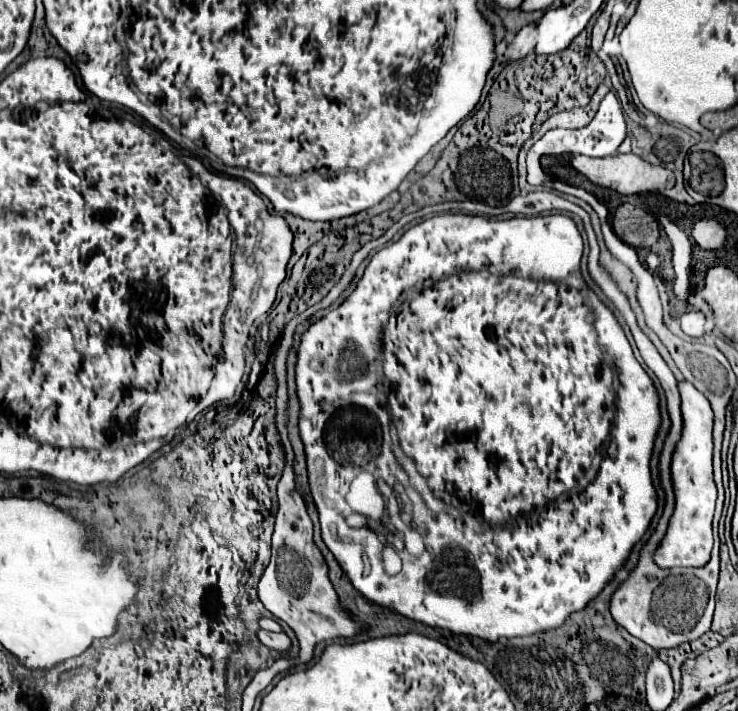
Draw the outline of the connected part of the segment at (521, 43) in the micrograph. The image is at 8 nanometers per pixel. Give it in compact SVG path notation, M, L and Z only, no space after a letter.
M532 22L532 24L524 26L524 28L518 32L514 44L512 44L512 46L508 48L508 52L506 52L508 60L524 58L524 56L528 56L528 54L534 50L534 46L536 46L536 34L538 34L536 24L538 24L538 22Z

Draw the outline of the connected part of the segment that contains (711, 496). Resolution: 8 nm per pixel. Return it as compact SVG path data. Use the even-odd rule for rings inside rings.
M688 382L678 384L682 394L682 416L684 416L684 432L680 444L676 448L676 456L672 462L672 478L676 488L676 510L670 520L668 532L654 554L654 560L660 568L674 566L704 566L710 560L713 548L712 522L714 502L716 502L716 486L713 476L712 426L714 412L706 400L706 396L696 390L696 386Z

